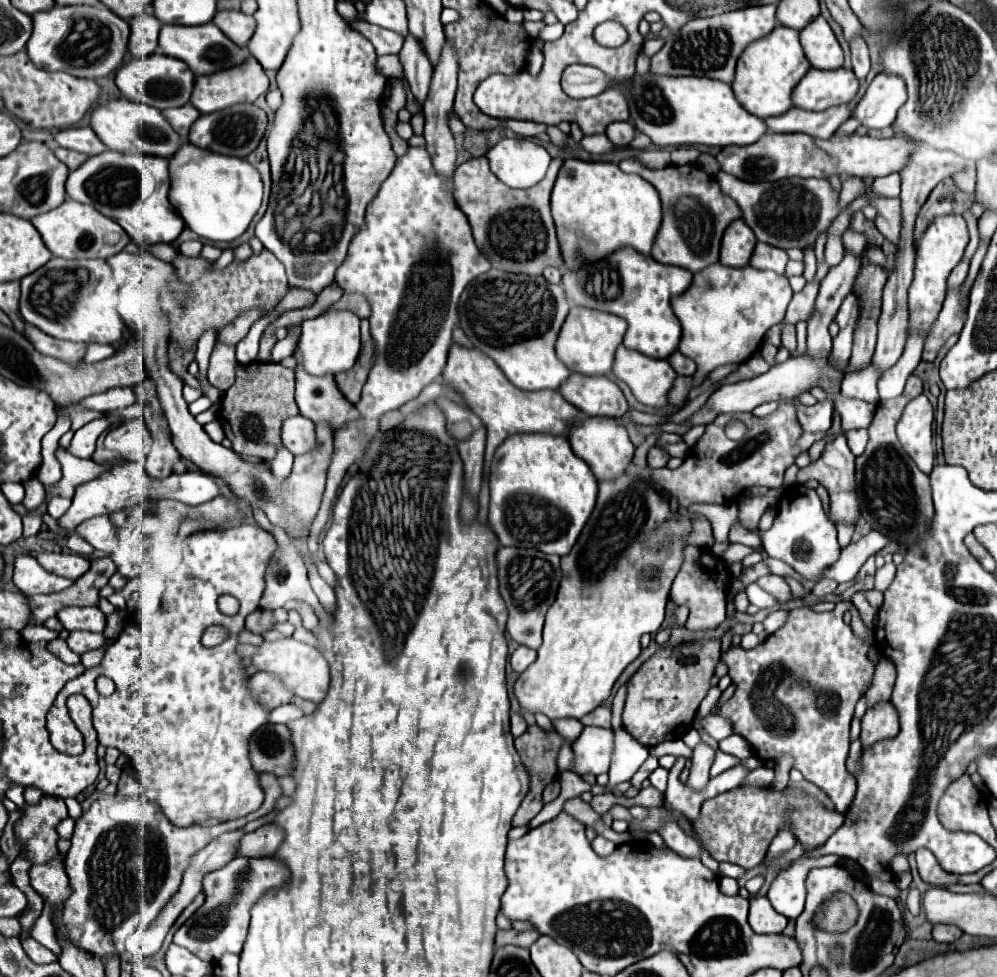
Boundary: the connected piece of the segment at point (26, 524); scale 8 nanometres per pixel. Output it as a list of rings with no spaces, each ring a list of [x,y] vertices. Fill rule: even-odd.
[[[45,503],[37,511],[29,513],[27,517],[23,517],[23,537],[39,533],[39,529],[41,529],[41,515],[39,515],[39,511],[45,511]]]

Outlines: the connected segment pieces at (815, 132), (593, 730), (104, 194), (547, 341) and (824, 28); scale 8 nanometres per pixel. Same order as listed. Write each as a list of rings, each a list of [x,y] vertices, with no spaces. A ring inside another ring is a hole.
[[[853,103],[829,107],[825,111],[805,111],[799,107],[789,109],[785,115],[775,119],[765,119],[773,133],[807,133],[817,139],[829,139],[839,125],[851,117]]]
[[[585,727],[579,739],[573,743],[573,771],[577,775],[585,773],[605,773],[609,771],[613,751],[613,731],[601,727]]]
[[[103,151],[95,157],[89,157],[87,163],[83,163],[77,171],[71,171],[65,183],[67,195],[73,201],[81,201],[87,205],[93,205],[99,213],[111,217],[117,221],[129,237],[137,245],[153,245],[153,243],[171,243],[179,237],[179,233],[185,227],[185,221],[179,217],[179,213],[171,207],[167,193],[169,193],[171,177],[169,177],[169,161],[167,158],[149,157],[149,155],[137,155],[137,153],[115,153],[115,151]],[[145,171],[153,171],[153,177],[157,179],[157,189],[151,197],[147,197],[141,175]],[[147,199],[147,217],[143,213],[143,201]]]
[[[491,269],[471,281],[459,301],[461,329],[465,331],[469,341],[475,345],[475,349],[489,355],[505,373],[505,377],[523,391],[559,389],[561,383],[565,383],[565,379],[571,375],[571,371],[557,359],[555,353],[555,341],[567,313],[569,301],[565,299],[565,291],[561,285],[549,283],[543,275],[515,275],[499,269]]]
[[[819,15],[801,33],[801,45],[805,57],[815,69],[839,69],[843,67],[843,49],[831,31],[829,23]]]

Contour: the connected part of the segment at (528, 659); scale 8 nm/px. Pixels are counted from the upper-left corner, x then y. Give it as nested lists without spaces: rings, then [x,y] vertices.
[[[523,645],[511,655],[511,667],[515,673],[523,673],[533,661],[535,661],[535,651]]]

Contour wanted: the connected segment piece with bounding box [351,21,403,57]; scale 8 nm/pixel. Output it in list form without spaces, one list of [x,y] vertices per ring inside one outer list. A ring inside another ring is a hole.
[[[365,21],[351,23],[351,27],[373,43],[379,57],[389,55],[389,53],[399,53],[403,47],[403,35],[397,35],[395,31],[389,31],[389,29],[377,27],[377,25],[369,25]]]

